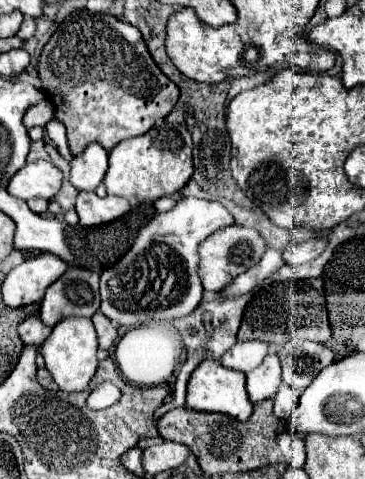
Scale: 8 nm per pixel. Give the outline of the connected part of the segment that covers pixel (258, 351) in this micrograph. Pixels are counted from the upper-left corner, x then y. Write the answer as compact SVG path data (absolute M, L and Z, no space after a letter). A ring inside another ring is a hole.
M249 340L249 342L237 342L233 348L229 348L221 356L221 364L239 372L249 372L261 364L261 360L267 356L269 346L261 340Z

